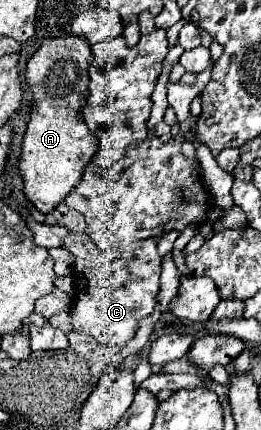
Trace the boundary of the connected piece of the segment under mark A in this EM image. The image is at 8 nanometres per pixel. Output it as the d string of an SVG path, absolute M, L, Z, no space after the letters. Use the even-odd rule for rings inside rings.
M67 35L57 39L45 39L37 53L29 59L25 77L33 91L31 121L23 137L23 153L19 169L25 183L27 199L41 211L49 213L65 195L81 181L85 165L97 153L97 139L87 129L81 107L87 97L89 75L87 69L93 61L87 39Z

